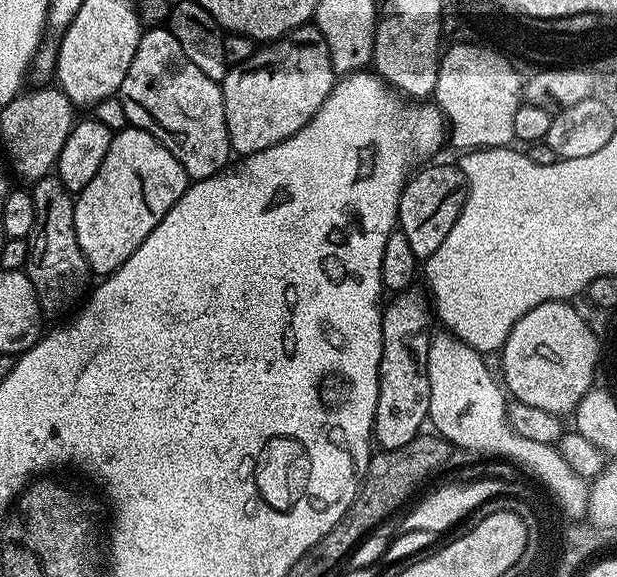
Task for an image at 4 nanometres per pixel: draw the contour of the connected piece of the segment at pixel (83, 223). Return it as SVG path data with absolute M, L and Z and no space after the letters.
M126 129L112 137L109 152L105 152L105 160L101 160L101 168L97 168L97 176L93 176L75 198L77 244L81 244L81 252L92 275L106 276L121 268L121 264L141 248L141 240L161 224L165 212L177 204L189 185L185 168L169 148L162 146L148 130Z

